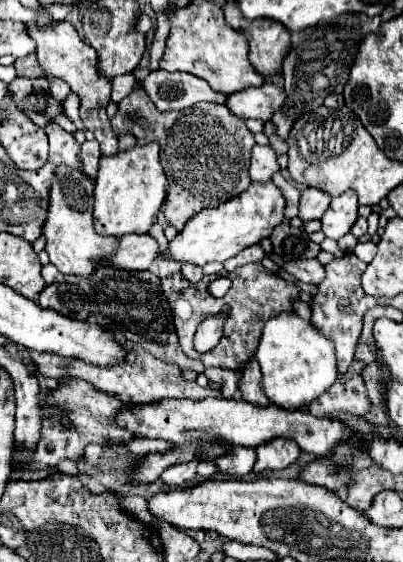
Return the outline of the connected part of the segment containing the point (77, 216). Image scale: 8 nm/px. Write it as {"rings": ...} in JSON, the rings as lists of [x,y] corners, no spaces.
{"rings":[[[57,166],[57,178],[53,178],[53,186],[49,188],[49,214],[45,218],[45,226],[41,236],[47,240],[47,254],[53,266],[59,268],[61,274],[75,276],[91,276],[95,268],[99,268],[97,258],[111,254],[117,248],[117,238],[101,236],[93,228],[93,180],[81,170],[73,170],[71,166]]]}

